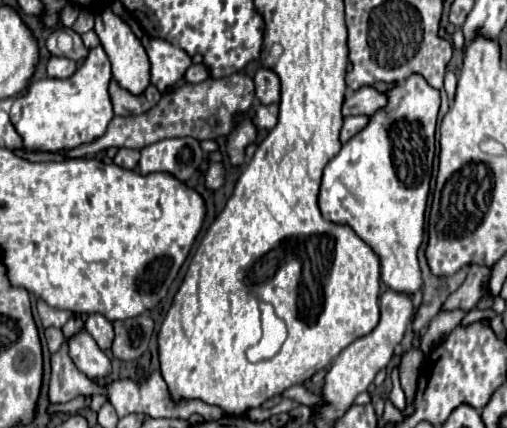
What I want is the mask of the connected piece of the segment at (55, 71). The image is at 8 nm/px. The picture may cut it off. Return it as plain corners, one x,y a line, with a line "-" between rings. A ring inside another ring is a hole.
52,55
48,61
48,77
58,77
58,79
66,79
76,71
76,61
68,59
68,57
56,57

